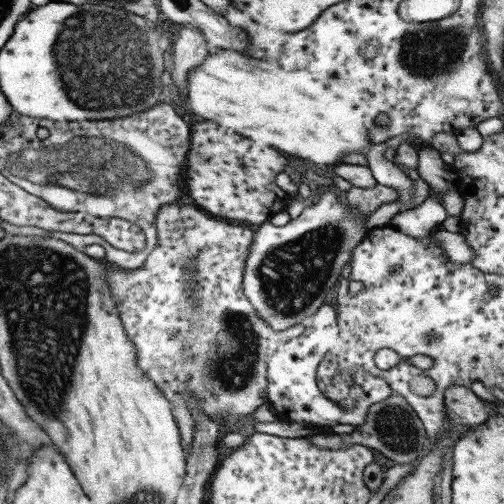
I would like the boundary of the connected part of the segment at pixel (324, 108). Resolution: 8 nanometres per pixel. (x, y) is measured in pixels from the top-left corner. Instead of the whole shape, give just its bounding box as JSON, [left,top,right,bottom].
[185,49,374,170]

